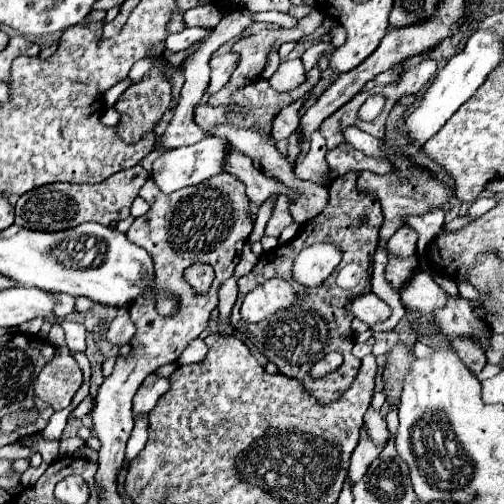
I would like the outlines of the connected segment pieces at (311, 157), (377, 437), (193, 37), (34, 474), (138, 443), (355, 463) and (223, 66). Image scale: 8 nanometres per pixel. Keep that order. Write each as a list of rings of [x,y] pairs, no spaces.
[[[315,131],[311,135],[311,149],[309,149],[307,157],[294,166],[295,175],[299,179],[307,179],[307,181],[313,181],[317,185],[329,187],[331,181],[329,181],[329,169],[325,163],[325,153],[327,153],[325,139],[319,131]]]
[[[369,406],[364,416],[364,427],[375,443],[388,442],[390,434],[379,410],[374,410]]]
[[[183,29],[183,31],[173,33],[173,35],[167,37],[167,49],[171,53],[185,51],[189,45],[193,45],[199,39],[203,39],[205,35],[207,35],[207,29]]]
[[[43,463],[39,469],[33,469],[33,467],[29,467],[25,473],[21,473],[19,475],[19,479],[21,479],[21,483],[25,485],[25,487],[29,487],[29,485],[33,485],[33,483],[37,483],[37,479],[43,475],[43,471],[47,469],[47,465]]]
[[[135,421],[135,429],[127,441],[125,465],[129,465],[133,461],[133,457],[139,455],[139,451],[145,447],[145,441],[147,441],[147,421]]]
[[[361,429],[361,439],[359,439],[359,445],[353,451],[351,465],[349,465],[349,477],[351,477],[353,483],[357,483],[357,479],[363,479],[365,471],[369,471],[369,463],[373,463],[373,459],[377,459],[381,449],[383,447],[375,445],[369,439],[369,435],[365,433],[365,429]]]
[[[225,53],[225,55],[215,55],[211,57],[211,81],[207,87],[207,95],[215,95],[221,87],[225,87],[229,83],[231,73],[237,67],[237,55],[235,53]]]

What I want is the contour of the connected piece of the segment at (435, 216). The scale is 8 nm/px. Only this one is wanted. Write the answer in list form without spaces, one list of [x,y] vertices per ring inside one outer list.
[[[435,209],[423,217],[409,217],[407,219],[407,225],[415,227],[419,231],[419,241],[417,241],[417,251],[421,255],[427,253],[427,247],[429,243],[441,233],[443,229],[443,211],[441,209]]]

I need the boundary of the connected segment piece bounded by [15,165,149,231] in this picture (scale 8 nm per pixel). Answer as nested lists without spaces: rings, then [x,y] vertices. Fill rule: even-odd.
[[[135,165],[111,175],[103,183],[94,185],[53,183],[53,185],[37,187],[29,191],[27,195],[19,197],[15,205],[15,223],[27,229],[37,229],[37,231],[71,229],[83,221],[97,221],[103,225],[119,223],[121,219],[130,216],[131,205],[147,179],[149,179],[149,173],[141,165]]]

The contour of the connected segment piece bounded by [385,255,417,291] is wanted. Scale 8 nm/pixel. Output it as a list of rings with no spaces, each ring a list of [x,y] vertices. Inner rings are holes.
[[[415,255],[409,257],[409,259],[391,259],[387,269],[385,269],[385,277],[399,291],[399,287],[407,281],[407,277],[411,275],[415,265],[417,265],[417,257]]]

